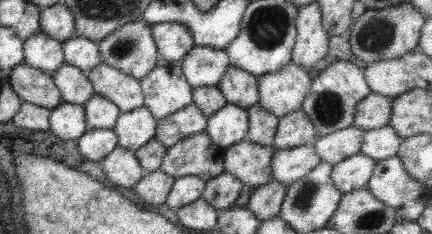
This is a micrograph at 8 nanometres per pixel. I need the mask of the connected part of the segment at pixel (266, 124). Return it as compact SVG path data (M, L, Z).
M258 103L249 106L245 110L248 113L248 130L244 137L245 141L273 148L278 117L265 111Z

